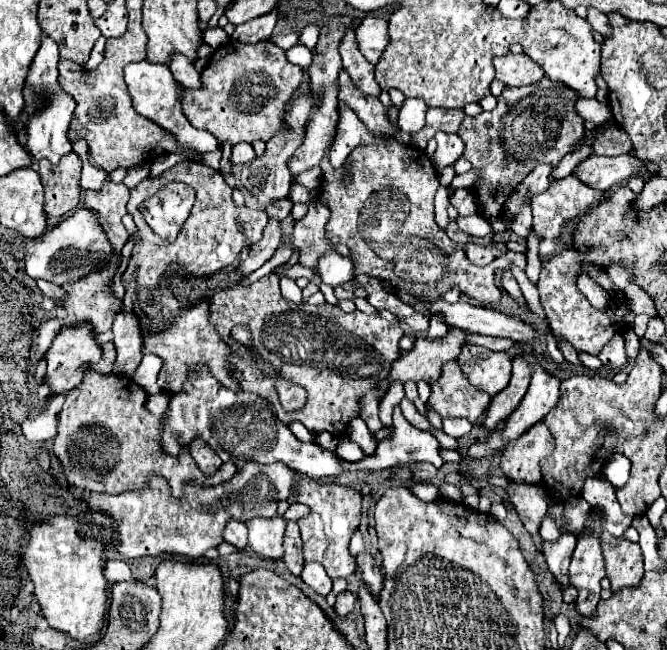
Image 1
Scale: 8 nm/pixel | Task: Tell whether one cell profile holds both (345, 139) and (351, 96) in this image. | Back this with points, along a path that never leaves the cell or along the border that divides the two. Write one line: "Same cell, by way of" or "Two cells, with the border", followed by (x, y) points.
Two cells, with the border (340, 102), (349, 107), (349, 109), (352, 109), (366, 125), (366, 128), (369, 128), (376, 135), (384, 134), (386, 137)

